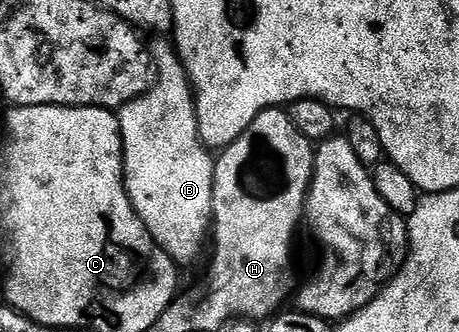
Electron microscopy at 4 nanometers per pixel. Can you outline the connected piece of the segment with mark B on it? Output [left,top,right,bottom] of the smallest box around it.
[117,39,214,263]

